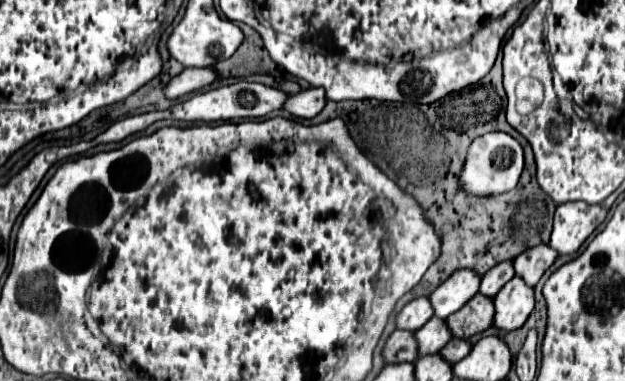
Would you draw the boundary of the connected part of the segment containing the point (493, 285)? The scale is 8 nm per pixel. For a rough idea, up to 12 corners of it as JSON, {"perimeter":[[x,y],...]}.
{"perimeter":[[502,261],[482,277],[480,293],[494,297],[516,273]]}

